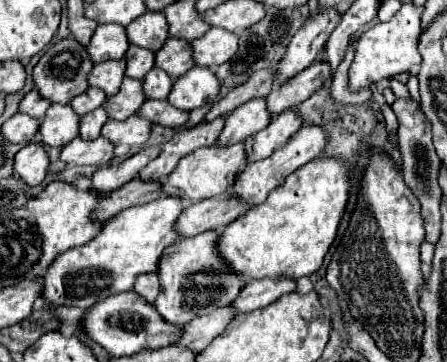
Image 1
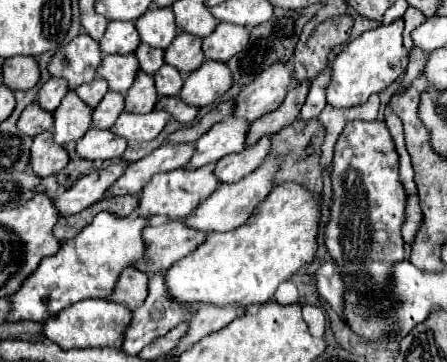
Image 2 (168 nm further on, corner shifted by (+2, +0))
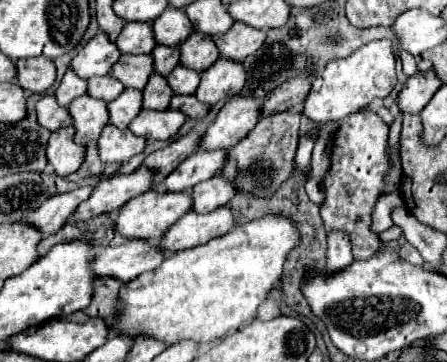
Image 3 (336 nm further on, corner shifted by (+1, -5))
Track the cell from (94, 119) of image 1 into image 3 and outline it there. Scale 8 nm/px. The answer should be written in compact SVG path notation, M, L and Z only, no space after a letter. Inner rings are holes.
M124 89L124 93L108 103L108 111L110 111L110 123L126 129L130 125L130 121L140 113L142 109L142 91L140 89Z

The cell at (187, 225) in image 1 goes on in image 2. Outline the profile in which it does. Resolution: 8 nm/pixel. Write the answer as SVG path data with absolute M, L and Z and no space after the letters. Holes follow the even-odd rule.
M165 215L149 219L145 230L147 254L137 262L141 272L167 270L173 262L191 254L199 244L203 244L207 232L185 226L183 220L171 220Z

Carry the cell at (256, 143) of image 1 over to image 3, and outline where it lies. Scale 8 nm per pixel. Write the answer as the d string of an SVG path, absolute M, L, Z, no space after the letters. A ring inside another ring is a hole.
M214 175L212 179L206 179L204 183L198 183L196 187L190 189L192 195L192 209L196 213L208 213L214 211L222 205L226 205L234 197L234 187L232 181Z

